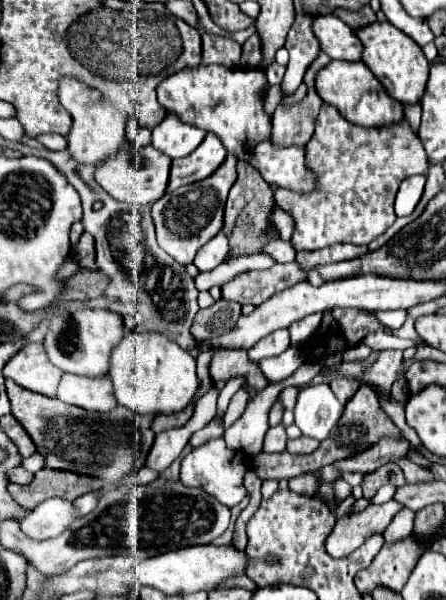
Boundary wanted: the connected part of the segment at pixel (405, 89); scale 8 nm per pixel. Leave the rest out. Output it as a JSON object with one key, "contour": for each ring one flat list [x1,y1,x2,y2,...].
{"contour":[[374,22,368,26,362,26,354,30,354,34,360,38,364,50,362,50,362,62,368,64,368,68,376,74,376,78,384,84,388,94,402,104,418,104,426,90,428,82,428,60,422,52,422,48,404,32,400,32,396,26,388,22]]}

